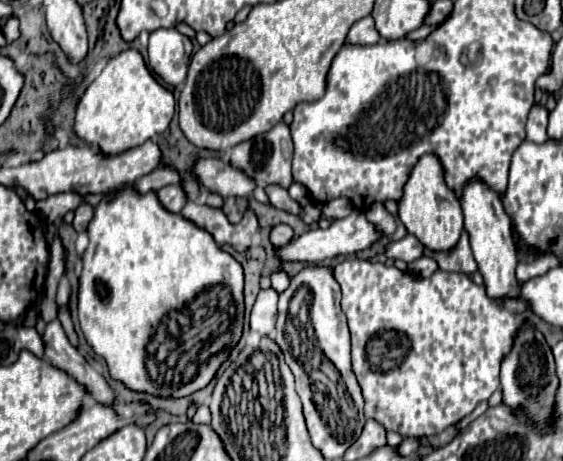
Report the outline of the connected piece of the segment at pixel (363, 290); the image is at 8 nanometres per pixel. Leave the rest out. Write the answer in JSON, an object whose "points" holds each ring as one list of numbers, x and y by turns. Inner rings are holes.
{"points":[[354,258,354,260,344,260,344,262,336,264,334,266,334,278,342,288,342,310,348,318,350,336,352,336,352,370,358,378,358,384,360,384,364,400,366,400,364,414,368,418,378,420,386,430,398,432,402,436,434,436,434,434,440,434,448,426,454,426,456,422,460,422,462,418,472,414,472,410,482,400,488,400,500,388,500,364,502,364,502,360,510,354,510,350,514,346,514,338,520,332,520,328,524,326,524,322,530,322,530,318,532,318,532,310,520,294,514,296,514,298,512,296,490,298,486,294,486,286,476,286,470,276,460,274,460,272,436,270,430,278,418,278,418,276,412,276,408,272,398,270,396,266,386,266,386,264,380,264,380,262]]}

